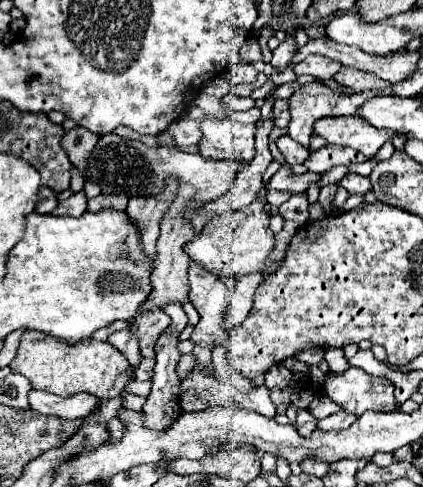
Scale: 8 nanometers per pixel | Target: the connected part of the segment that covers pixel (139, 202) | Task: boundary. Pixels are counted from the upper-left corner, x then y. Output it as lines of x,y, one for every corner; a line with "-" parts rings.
167,178
167,186
159,196
133,196
133,198
129,198
127,214
139,226
139,232
143,238
143,250
149,254
151,264
155,260
155,242
159,238
159,222
161,222
163,214
167,212
169,204
173,202
177,188
179,188
177,178

